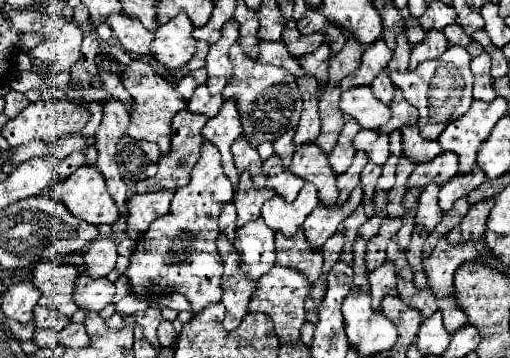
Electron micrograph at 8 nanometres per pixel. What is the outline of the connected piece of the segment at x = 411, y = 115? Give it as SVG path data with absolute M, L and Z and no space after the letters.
M396 89L394 99L390 101L390 111L392 111L392 117L384 125L388 129L380 129L380 133L386 133L386 135L392 133L392 131L396 131L396 129L400 129L400 127L404 127L404 125L408 125L408 123L416 123L416 119L418 119L416 107L408 105L408 101L402 97L400 89Z

